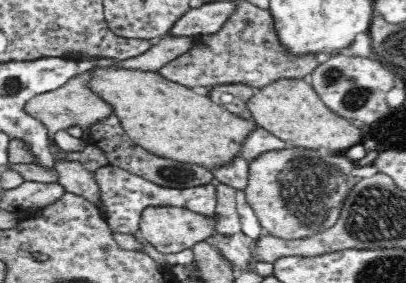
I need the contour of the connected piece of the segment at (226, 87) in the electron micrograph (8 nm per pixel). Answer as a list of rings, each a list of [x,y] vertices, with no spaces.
[[[226,83],[206,88],[204,93],[232,114],[249,121],[253,119],[247,102],[255,94],[254,88],[242,83]]]

